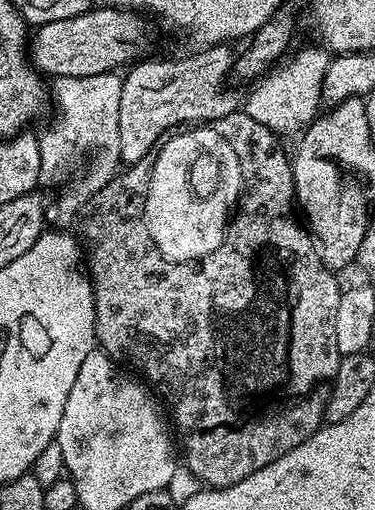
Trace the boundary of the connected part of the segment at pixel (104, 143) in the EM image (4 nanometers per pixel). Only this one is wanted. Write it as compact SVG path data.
M115 72L54 79L53 106L59 109L59 119L52 130L38 135L41 172L44 176L65 173L74 164L75 158L89 153L90 150L118 151L122 87L122 77Z

